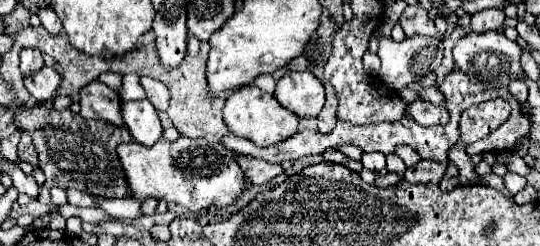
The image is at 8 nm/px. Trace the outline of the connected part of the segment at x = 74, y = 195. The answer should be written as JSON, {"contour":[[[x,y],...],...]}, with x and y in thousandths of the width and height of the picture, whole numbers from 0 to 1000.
{"contour":[[[131,764],[131,772],[124,772],[124,797],[128,797],[128,829],[135,829],[135,837],[169,837],[169,846],[180,837],[180,821],[172,813],[172,797],[154,789],[146,772]]]}

